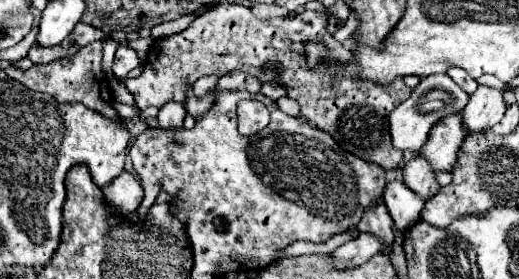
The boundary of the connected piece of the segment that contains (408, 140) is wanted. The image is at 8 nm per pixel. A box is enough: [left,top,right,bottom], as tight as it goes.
[390,75,468,153]

